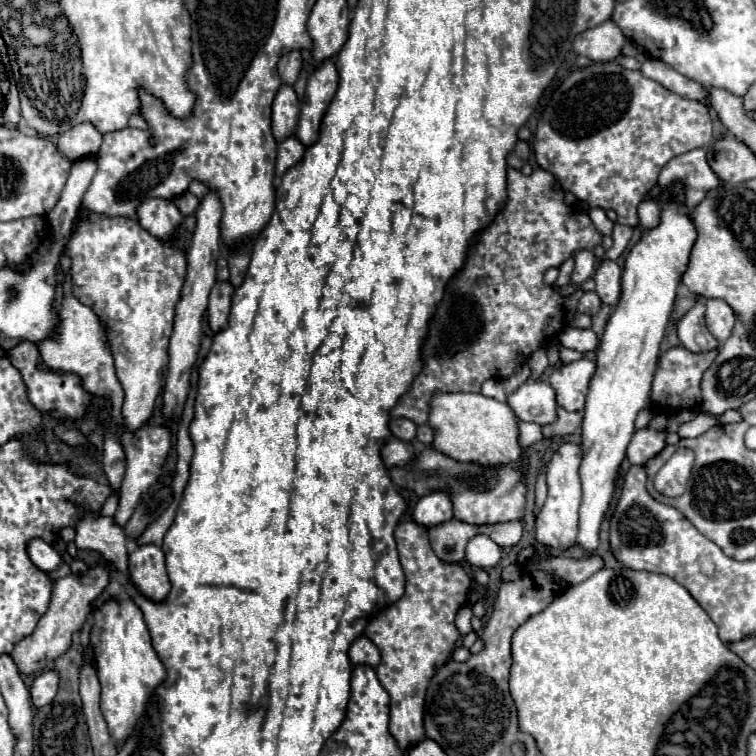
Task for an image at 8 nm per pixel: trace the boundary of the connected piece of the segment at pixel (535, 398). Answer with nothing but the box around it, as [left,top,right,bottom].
[507,380,557,426]

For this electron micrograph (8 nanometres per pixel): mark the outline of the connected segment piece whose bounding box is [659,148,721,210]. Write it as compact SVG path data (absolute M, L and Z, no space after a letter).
M695 148L691 152L679 154L663 166L659 174L659 186L663 188L659 202L667 200L667 188L675 180L683 180L685 196L687 196L685 206L691 210L703 200L703 196L709 190L721 186L721 180L715 176L715 172L711 172L711 166L707 164L707 156L703 148Z

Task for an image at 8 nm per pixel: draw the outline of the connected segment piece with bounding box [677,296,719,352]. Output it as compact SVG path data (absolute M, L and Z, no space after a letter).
M697 296L695 304L687 314L677 322L677 334L681 346L691 352L709 352L719 346L715 336L709 332L705 324L705 298Z

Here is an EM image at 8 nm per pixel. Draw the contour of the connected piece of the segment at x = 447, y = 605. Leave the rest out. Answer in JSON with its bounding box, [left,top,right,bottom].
[365,522,471,750]

